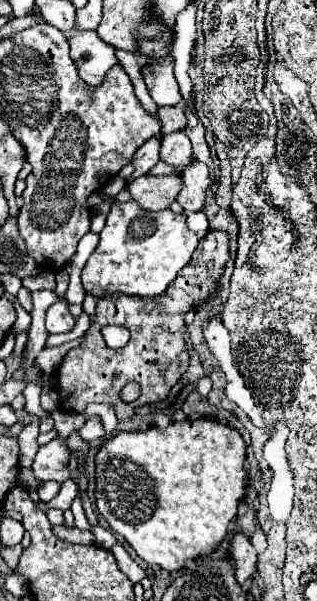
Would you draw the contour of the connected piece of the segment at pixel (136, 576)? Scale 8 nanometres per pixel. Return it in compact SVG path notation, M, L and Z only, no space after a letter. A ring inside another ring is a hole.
M114 544L112 548L110 548L110 552L114 554L114 558L116 558L116 564L118 564L118 568L136 584L136 582L140 582L144 576L146 576L146 572L128 556L128 552L124 550L124 546L122 544Z

